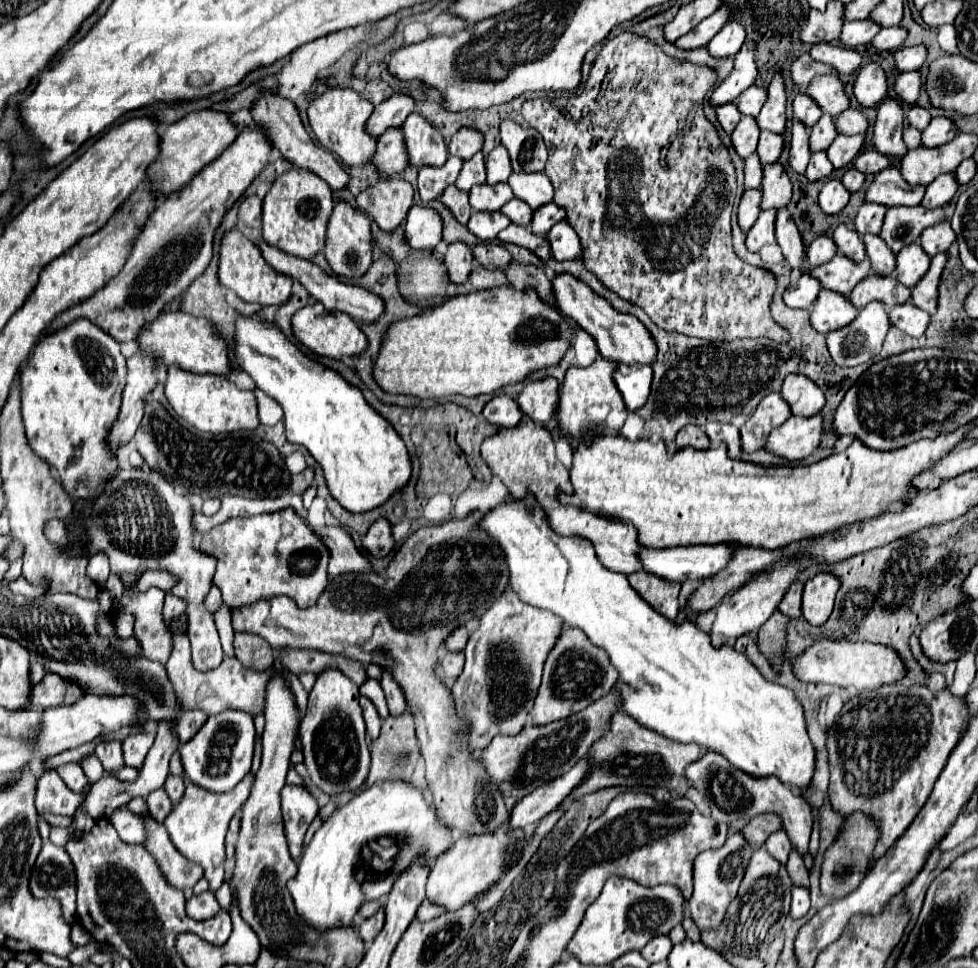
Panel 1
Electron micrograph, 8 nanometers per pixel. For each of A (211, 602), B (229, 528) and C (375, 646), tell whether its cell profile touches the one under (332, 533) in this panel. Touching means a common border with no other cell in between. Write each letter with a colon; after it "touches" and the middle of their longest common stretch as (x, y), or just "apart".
A: apart
B: touches (326, 546)
C: touches (352, 572)

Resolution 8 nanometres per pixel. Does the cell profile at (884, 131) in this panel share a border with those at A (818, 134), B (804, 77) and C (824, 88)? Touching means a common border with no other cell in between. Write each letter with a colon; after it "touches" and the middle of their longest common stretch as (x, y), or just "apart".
A: apart
B: apart
C: apart

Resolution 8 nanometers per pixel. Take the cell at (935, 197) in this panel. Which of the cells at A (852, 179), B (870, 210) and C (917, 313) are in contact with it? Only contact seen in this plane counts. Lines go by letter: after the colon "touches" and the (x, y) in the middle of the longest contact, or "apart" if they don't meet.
A: apart
B: apart
C: apart

